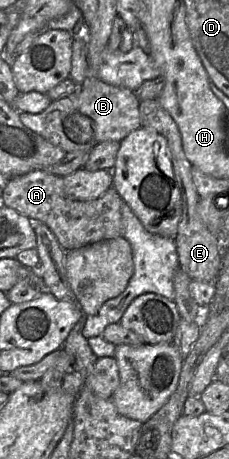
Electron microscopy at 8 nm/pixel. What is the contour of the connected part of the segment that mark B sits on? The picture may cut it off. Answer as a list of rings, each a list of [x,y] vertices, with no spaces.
[[[99,78],[86,79],[84,86],[70,95],[53,100],[40,113],[19,112],[22,123],[33,132],[45,138],[51,144],[66,152],[75,150],[90,150],[99,143],[106,141],[121,141],[133,130],[139,128],[141,117],[137,93],[124,87],[113,86]]]

